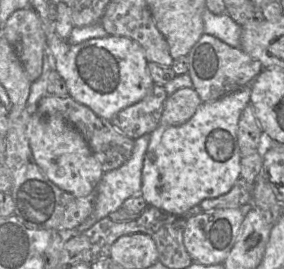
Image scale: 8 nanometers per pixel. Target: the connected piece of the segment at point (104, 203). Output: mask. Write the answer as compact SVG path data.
M150 134L136 139L131 158L121 167L103 173L94 191L93 211L76 228L80 233L121 209L126 199L141 194L142 169L149 141Z

